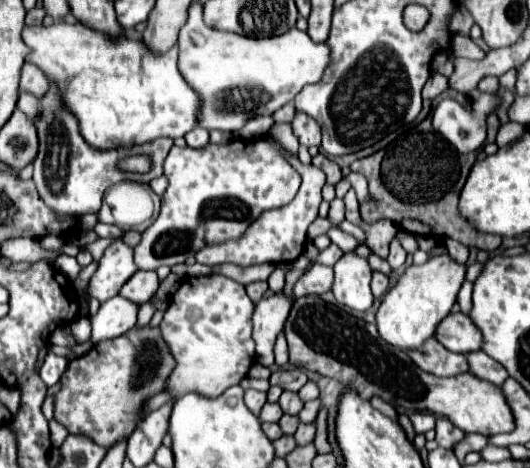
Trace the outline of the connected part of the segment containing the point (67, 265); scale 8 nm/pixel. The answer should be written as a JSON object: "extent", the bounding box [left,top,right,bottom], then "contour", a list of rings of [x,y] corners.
{"extent":[54,254,82,281],"contour":[[[65,254],[59,255],[55,259],[54,265],[56,269],[71,281],[74,281],[76,277],[80,275],[80,271],[82,271],[82,267],[80,267],[80,263],[76,261],[76,258],[72,258]]]}

